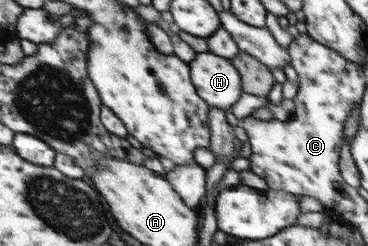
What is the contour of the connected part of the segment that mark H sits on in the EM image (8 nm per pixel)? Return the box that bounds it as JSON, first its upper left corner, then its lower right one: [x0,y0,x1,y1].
[190,52,245,111]

